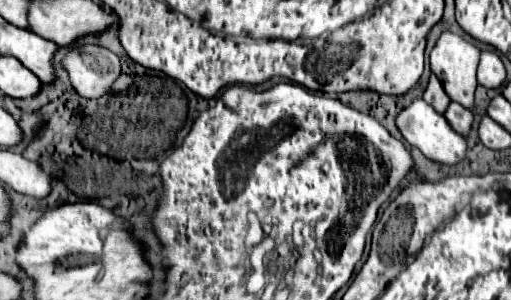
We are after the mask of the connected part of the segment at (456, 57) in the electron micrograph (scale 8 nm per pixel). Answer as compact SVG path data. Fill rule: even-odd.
M447 30L439 36L439 40L437 40L437 44L429 56L431 58L431 70L439 78L439 82L443 84L443 90L447 92L447 96L453 102L459 102L461 106L465 106L469 110L473 108L473 96L475 96L475 88L477 88L475 74L477 74L477 66L479 66L479 54L481 52L473 42L469 42L469 40Z

